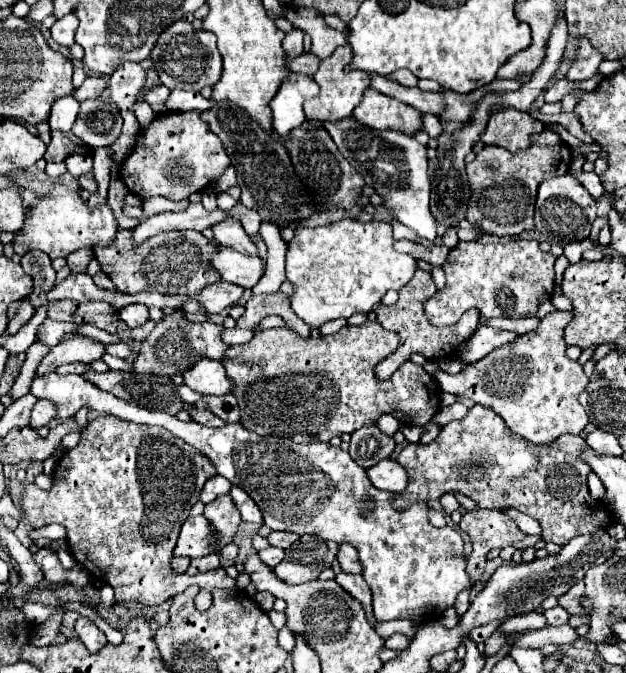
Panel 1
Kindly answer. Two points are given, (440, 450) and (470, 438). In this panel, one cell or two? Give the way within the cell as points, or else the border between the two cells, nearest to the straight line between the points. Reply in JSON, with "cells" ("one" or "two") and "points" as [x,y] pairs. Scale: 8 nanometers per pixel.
{"cells":"one","points":[[464,451]]}

